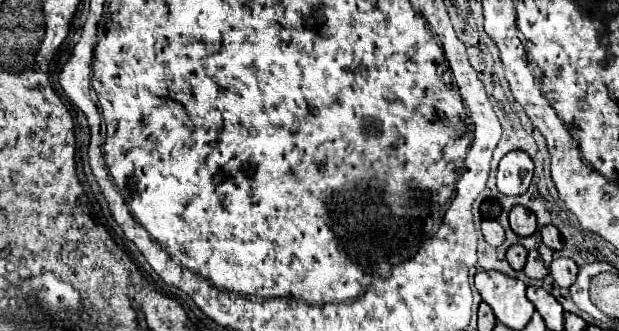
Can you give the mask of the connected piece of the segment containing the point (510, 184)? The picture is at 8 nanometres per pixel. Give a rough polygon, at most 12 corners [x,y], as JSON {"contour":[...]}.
{"contour":[[508,152],[498,164],[498,190],[520,196],[534,174],[532,158]]}

